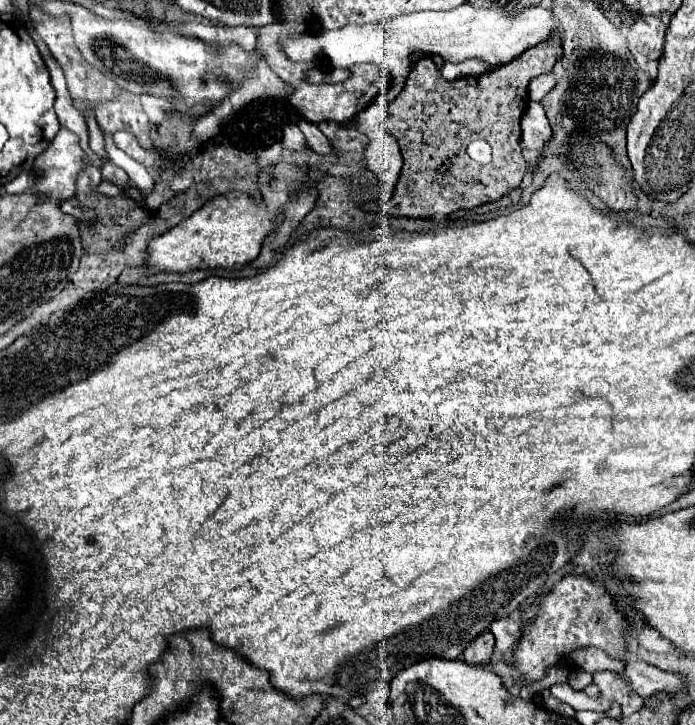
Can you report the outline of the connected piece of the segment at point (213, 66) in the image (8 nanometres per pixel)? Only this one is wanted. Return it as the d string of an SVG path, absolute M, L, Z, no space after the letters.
M75 7L71 13L73 37L83 57L101 73L107 73L121 89L135 95L147 93L175 103L177 111L209 111L239 89L255 65L265 59L259 49L247 51L237 43L213 45L197 37L171 31L155 31L143 23L109 21L89 9Z

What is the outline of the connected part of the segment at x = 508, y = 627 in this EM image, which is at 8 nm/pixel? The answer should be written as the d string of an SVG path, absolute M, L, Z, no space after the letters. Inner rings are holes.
M513 619L493 621L493 625L489 629L495 635L495 649L501 653L509 653L511 647L515 645L517 637L521 637L521 629Z

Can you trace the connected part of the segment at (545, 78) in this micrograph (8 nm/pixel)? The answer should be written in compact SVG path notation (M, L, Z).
M539 75L539 77L535 77L535 79L529 83L529 87L527 87L529 99L531 99L531 101L541 101L553 87L555 87L553 75Z

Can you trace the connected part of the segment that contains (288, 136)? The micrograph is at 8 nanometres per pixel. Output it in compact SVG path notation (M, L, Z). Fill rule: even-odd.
M291 123L291 125L285 125L281 143L283 143L283 147L287 147L291 151L297 151L297 149L305 149L307 141L305 141L305 135L299 131L299 127Z

